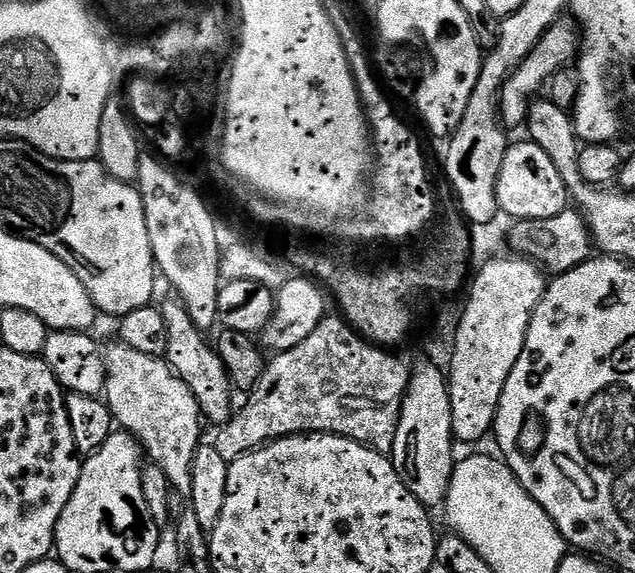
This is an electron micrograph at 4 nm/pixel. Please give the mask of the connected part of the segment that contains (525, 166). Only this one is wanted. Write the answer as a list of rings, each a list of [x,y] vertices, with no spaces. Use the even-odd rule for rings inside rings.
[[[528,140],[514,141],[505,150],[495,196],[498,211],[506,214],[509,220],[547,220],[551,216],[559,216],[559,212],[566,210],[571,202],[569,189],[563,184],[563,176],[559,176],[551,156],[547,156],[539,144]]]

